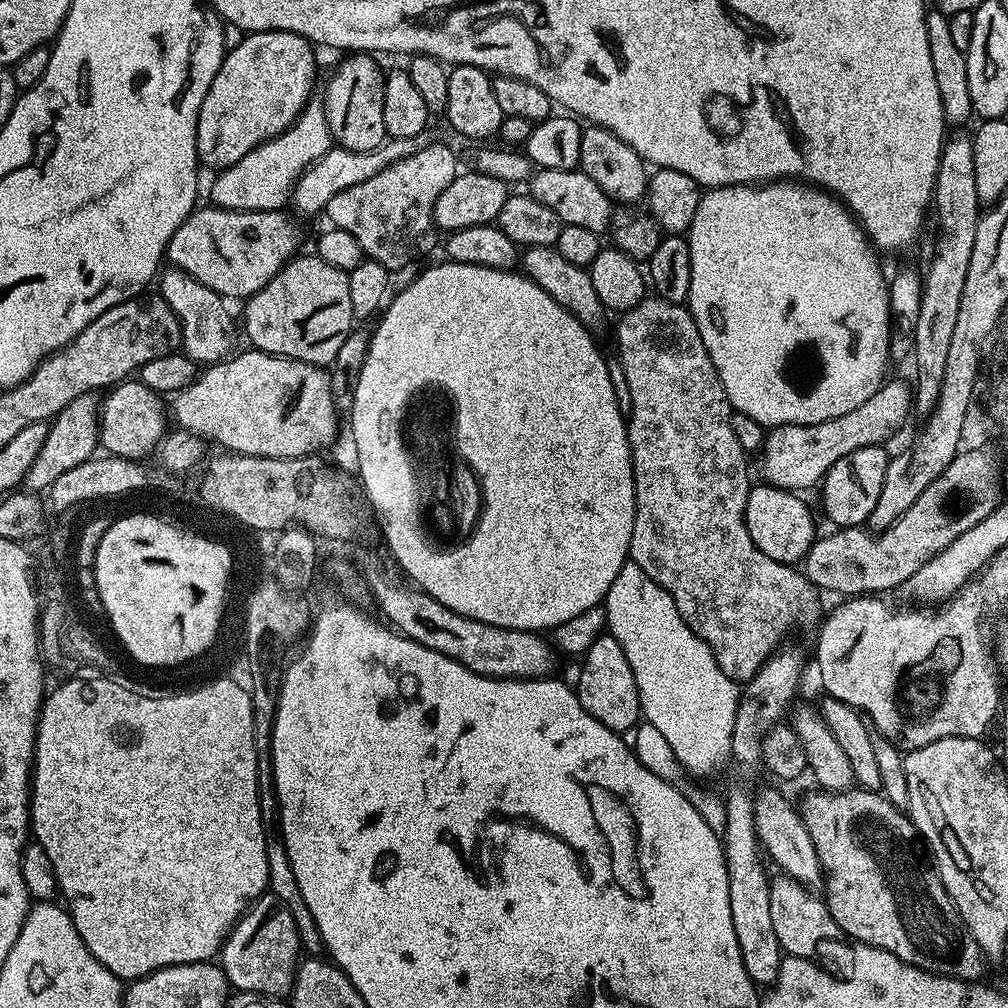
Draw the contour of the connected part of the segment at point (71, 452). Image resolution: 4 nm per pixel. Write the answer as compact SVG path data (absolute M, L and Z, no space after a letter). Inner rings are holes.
M87 392L74 398L70 406L52 417L42 442L42 450L38 450L38 458L34 458L30 470L24 476L22 484L27 491L33 494L43 493L54 482L54 478L58 478L58 474L66 474L66 470L93 459L100 442L100 406L97 393Z

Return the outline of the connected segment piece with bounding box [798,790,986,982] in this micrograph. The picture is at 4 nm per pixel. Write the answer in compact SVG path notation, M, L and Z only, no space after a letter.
M815 790L804 801L799 801L798 811L804 820L806 830L810 830L810 839L814 842L814 850L818 850L818 862L824 871L823 899L826 901L834 922L838 922L841 933L849 936L856 944L869 944L871 948L881 948L906 962L910 966L918 966L927 972L933 972L939 976L953 976L956 980L970 980L980 982L985 979L984 967L986 961L978 942L968 932L960 911L956 909L956 903L946 894L942 886L940 876L936 873L935 867L930 863L925 849L922 847L922 837L912 825L911 819L901 809L896 808L879 791L876 790L849 790L846 792L826 792Z

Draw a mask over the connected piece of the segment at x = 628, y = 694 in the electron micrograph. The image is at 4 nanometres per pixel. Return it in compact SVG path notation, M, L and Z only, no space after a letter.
M601 634L588 647L582 657L581 678L575 689L584 709L611 732L623 734L641 723L638 682L634 682L634 670L630 670L630 662L626 662L626 654L622 654L622 646L618 646L613 636Z

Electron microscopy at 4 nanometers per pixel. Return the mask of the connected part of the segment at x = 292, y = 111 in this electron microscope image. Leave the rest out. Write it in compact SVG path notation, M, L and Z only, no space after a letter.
M249 32L242 43L227 49L206 98L202 98L202 110L198 114L196 153L206 169L223 170L234 166L250 150L262 142L282 134L300 117L300 111L313 99L312 87L316 84L316 52L313 41L293 32Z

